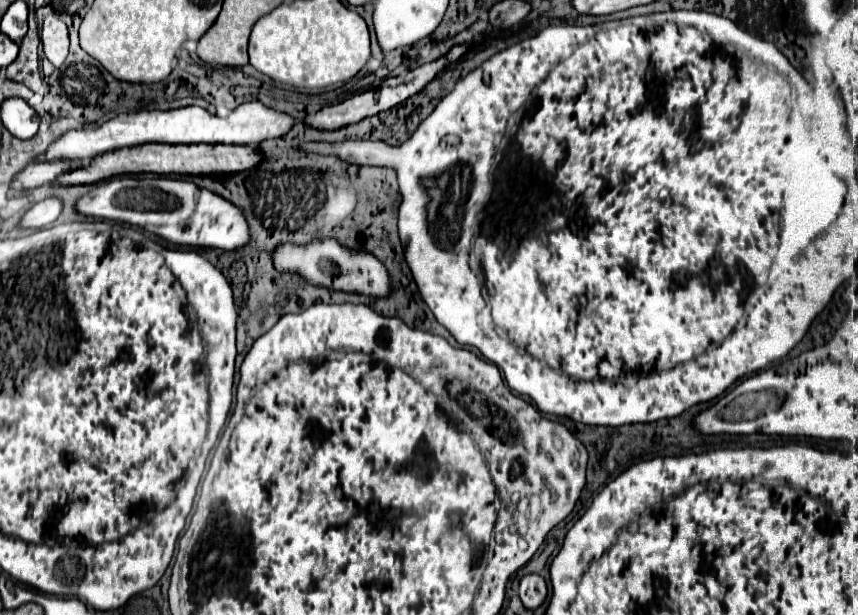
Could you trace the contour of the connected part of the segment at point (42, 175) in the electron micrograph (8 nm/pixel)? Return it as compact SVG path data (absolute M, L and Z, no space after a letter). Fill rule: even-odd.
M64 158L58 162L34 162L26 166L26 170L20 172L16 178L28 190L28 188L36 188L42 184L50 184L54 182L54 178L58 178L58 174L64 174L66 170L76 170L78 166L82 166L82 162L70 162Z

